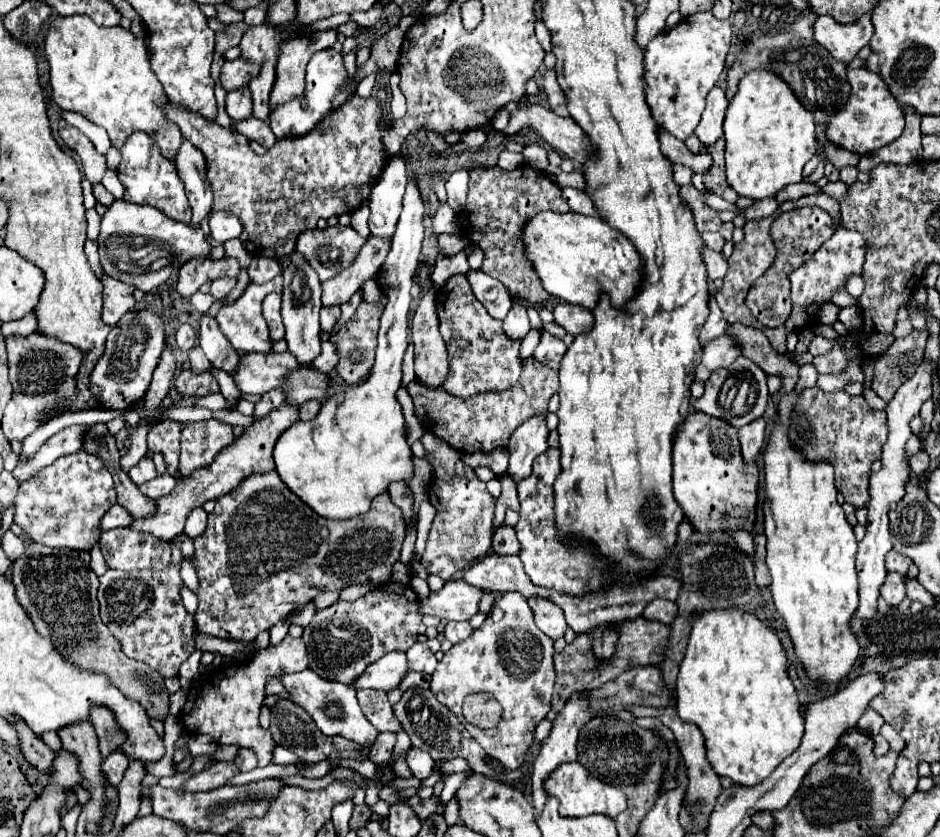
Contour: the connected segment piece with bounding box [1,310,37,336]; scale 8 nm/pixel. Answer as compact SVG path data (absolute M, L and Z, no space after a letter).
M35 310L29 312L25 318L21 320L11 320L7 324L1 324L3 328L3 334L9 336L9 334L33 334L37 330L37 316L35 316Z

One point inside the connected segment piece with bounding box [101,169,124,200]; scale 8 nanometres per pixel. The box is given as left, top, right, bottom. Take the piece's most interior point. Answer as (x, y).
(110, 180)

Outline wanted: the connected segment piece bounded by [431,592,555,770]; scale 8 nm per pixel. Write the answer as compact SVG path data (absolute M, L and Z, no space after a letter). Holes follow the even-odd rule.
M505 592L495 600L483 626L443 656L433 672L431 692L441 704L457 714L467 732L489 756L499 760L505 768L515 770L523 764L535 726L551 710L553 682L553 640L535 626L527 598L517 592ZM471 692L491 692L501 702L503 718L495 728L477 728L461 715L463 698Z

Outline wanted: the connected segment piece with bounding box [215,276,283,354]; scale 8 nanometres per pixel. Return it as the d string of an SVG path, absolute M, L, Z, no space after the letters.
M275 276L273 280L265 282L265 284L249 284L245 288L245 292L241 294L241 298L237 298L233 304L225 304L219 314L215 316L223 336L231 342L231 346L241 352L241 354L247 354L247 352L271 352L271 346L273 346L273 340L269 338L269 328L267 328L267 322L261 314L261 302L263 298L269 294L269 292L283 292L283 276Z

